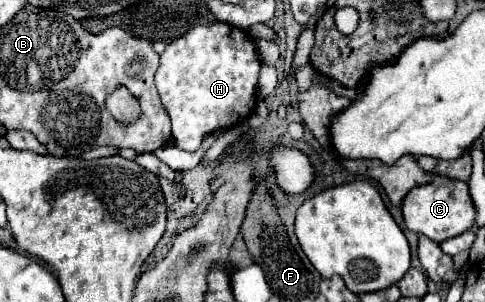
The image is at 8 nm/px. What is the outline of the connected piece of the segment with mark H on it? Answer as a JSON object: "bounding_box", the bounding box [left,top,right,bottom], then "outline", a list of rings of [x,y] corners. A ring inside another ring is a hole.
{"bounding_box":[156,21,260,151],"outline":[[[214,21],[210,25],[200,25],[168,43],[160,57],[160,67],[156,71],[156,87],[160,101],[172,121],[172,141],[182,151],[198,151],[204,137],[220,129],[230,129],[240,119],[248,117],[254,107],[254,93],[260,73],[260,57],[256,53],[254,39],[240,27]]]}

